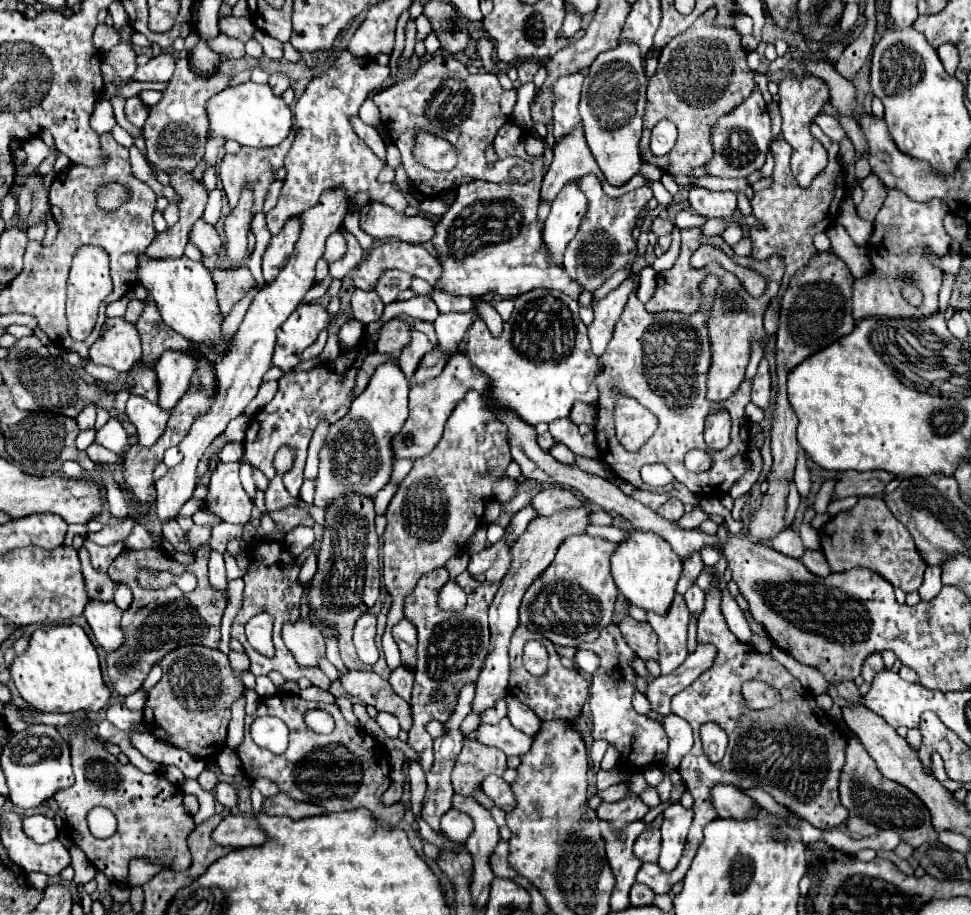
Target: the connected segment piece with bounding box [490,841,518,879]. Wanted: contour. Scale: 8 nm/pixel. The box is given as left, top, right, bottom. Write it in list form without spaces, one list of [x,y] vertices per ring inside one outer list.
[[[500,841],[496,845],[494,857],[490,857],[490,867],[492,867],[494,875],[502,877],[502,879],[514,879],[518,875],[518,873],[514,873],[514,869],[508,863],[508,843],[506,841]]]

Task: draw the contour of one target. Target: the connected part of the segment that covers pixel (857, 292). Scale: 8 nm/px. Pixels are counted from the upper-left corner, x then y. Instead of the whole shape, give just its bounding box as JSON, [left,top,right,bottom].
[852,191,950,321]

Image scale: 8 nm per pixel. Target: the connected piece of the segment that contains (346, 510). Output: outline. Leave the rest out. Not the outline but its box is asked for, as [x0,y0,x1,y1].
[308,495,391,677]

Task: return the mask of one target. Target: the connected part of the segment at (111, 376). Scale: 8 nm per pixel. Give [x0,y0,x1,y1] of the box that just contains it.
[84,359,119,382]

